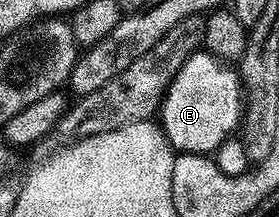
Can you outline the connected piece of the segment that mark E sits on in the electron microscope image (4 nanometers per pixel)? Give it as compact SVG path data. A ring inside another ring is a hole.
M200 51L191 54L191 58L184 63L181 69L177 71L175 78L169 83L157 117L161 122L163 134L166 135L172 149L179 153L211 155L240 128L245 117L244 97L245 89L241 84L238 72L230 64L214 57L213 54Z

